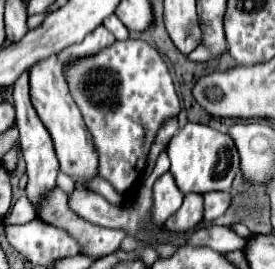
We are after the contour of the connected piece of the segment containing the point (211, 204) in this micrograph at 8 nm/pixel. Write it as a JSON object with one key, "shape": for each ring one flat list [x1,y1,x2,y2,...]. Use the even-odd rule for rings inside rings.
{"shape":[[210,191,204,195,204,219,206,221,214,221,218,217,222,217,226,213,226,209,230,207,232,195,228,191]]}

